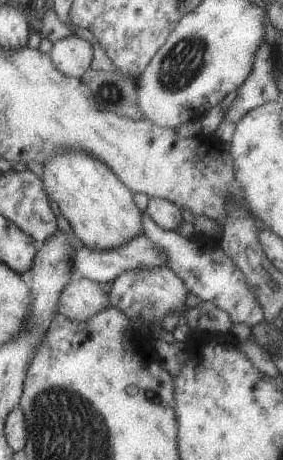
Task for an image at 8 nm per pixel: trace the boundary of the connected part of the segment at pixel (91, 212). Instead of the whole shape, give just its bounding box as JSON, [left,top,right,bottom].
[40,151,141,251]

